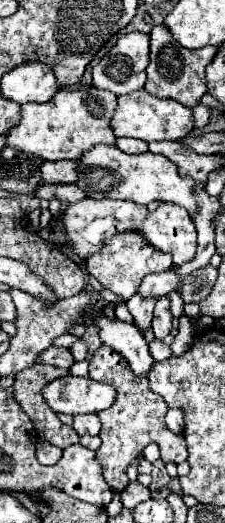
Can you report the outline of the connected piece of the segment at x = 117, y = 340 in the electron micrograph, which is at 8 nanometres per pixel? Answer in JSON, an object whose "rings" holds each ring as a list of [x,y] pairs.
{"rings":[[[97,312],[93,316],[93,322],[99,330],[101,342],[111,346],[115,352],[119,352],[129,362],[131,370],[137,376],[149,374],[153,366],[153,358],[149,354],[149,344],[145,342],[143,334],[135,324],[121,322],[117,318],[107,318],[103,312]]]}

